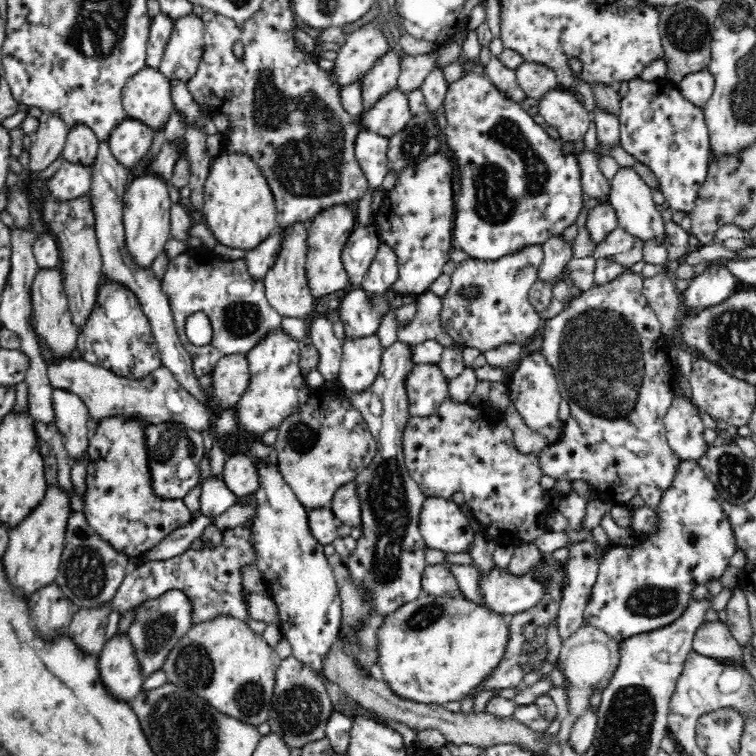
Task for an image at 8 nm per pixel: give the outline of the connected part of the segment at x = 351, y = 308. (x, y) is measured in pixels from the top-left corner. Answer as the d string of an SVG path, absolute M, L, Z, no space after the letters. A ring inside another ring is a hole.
M364 289L349 291L340 305L340 318L345 336L356 338L377 334L382 320L400 294L388 290L384 294L369 294Z

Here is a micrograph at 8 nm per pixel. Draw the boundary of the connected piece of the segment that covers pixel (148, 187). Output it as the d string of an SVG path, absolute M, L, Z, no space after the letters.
M143 171L131 178L123 196L124 247L136 267L150 269L170 236L170 196L168 186L161 178Z

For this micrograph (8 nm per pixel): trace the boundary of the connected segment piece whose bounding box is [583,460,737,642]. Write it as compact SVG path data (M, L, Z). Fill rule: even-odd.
M684 460L679 465L678 471L674 474L670 486L664 490L658 506L654 508L656 515L658 516L659 526L657 527L657 532L654 533L637 533L640 537L639 543L632 546L629 545L611 545L608 546L608 550L603 556L602 562L599 564L598 574L596 582L593 584L591 590L591 601L585 605L584 618L588 620L589 624L603 630L608 636L612 637L614 640L621 642L625 638L630 638L635 634L649 633L653 630L658 630L659 628L669 625L671 622L678 620L685 613L688 603L693 598L691 596L692 590L697 584L703 584L710 582L714 579L720 579L722 574L726 572L729 566L730 558L734 556L737 548L734 544L734 534L732 531L732 526L729 520L726 519L726 514L722 512L722 499L719 492L716 490L715 484L706 476L704 470L697 464L694 460Z

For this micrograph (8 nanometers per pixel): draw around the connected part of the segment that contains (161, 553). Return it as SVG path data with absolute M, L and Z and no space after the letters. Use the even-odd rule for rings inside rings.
M196 514L188 526L178 530L175 529L172 534L163 538L156 546L152 546L150 550L146 550L143 554L128 557L130 569L141 567L150 561L165 561L186 552L190 542L200 537L206 526L212 524L213 520L210 518Z

